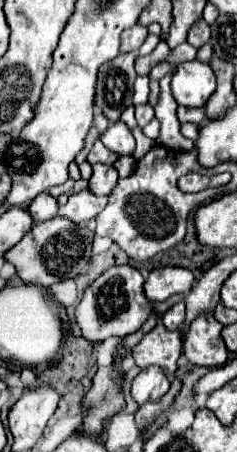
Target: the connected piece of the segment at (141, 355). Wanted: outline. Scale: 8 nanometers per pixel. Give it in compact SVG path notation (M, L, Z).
M159 322L133 348L131 356L139 368L147 368L151 364L157 364L157 366L161 366L161 370L167 376L173 376L177 370L177 358L181 356L179 332L171 332L171 330L163 328L163 324Z

